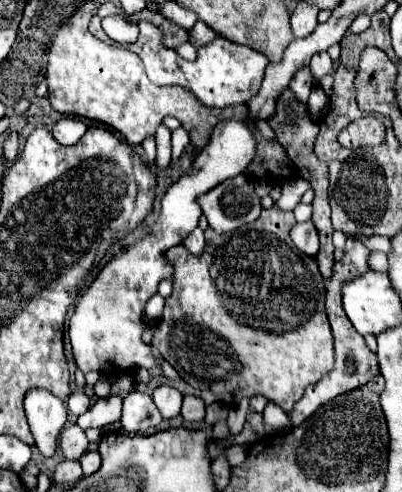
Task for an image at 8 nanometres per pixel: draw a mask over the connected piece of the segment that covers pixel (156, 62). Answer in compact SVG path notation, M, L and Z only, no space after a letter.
M138 21L140 35L134 43L134 51L144 61L148 79L156 85L178 85L196 95L196 99L206 107L228 107L238 103L248 103L258 91L264 77L264 69L268 65L266 55L260 55L258 51L236 45L228 39L216 37L214 41L198 47L196 61L186 61L180 57L174 49L168 49L160 43L160 35L152 33L154 25L148 21Z

